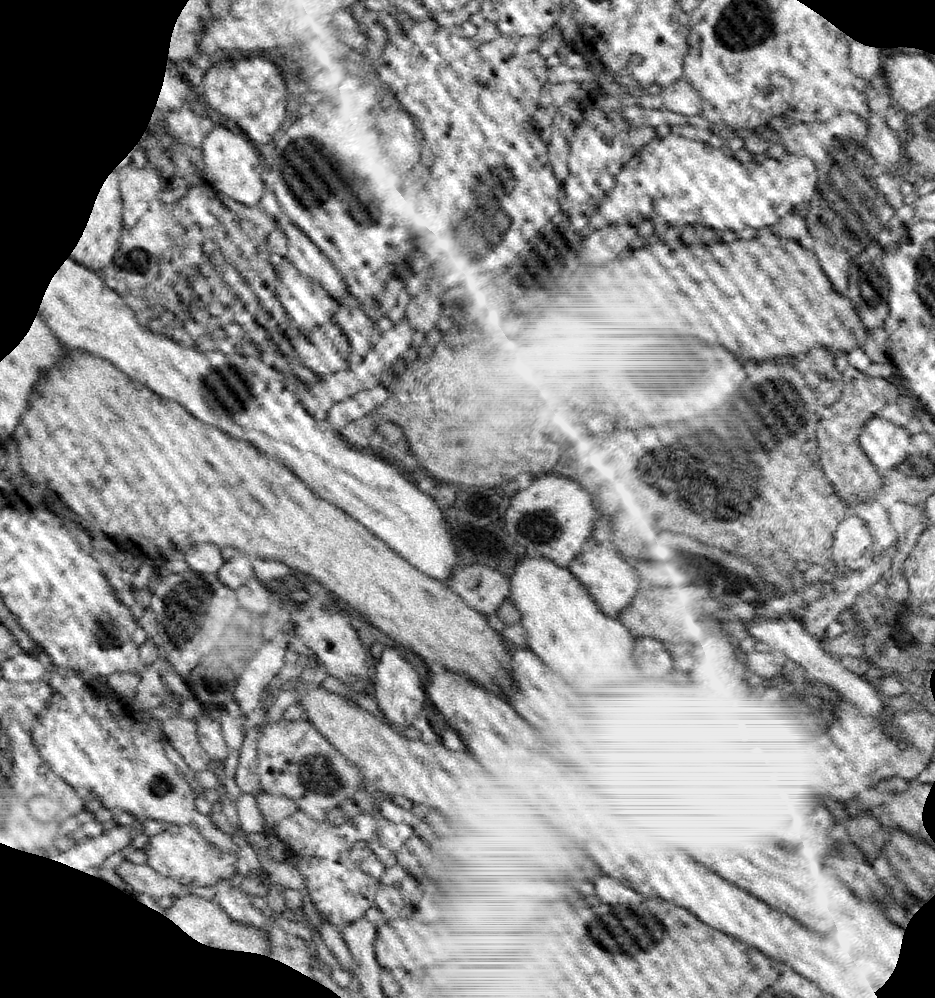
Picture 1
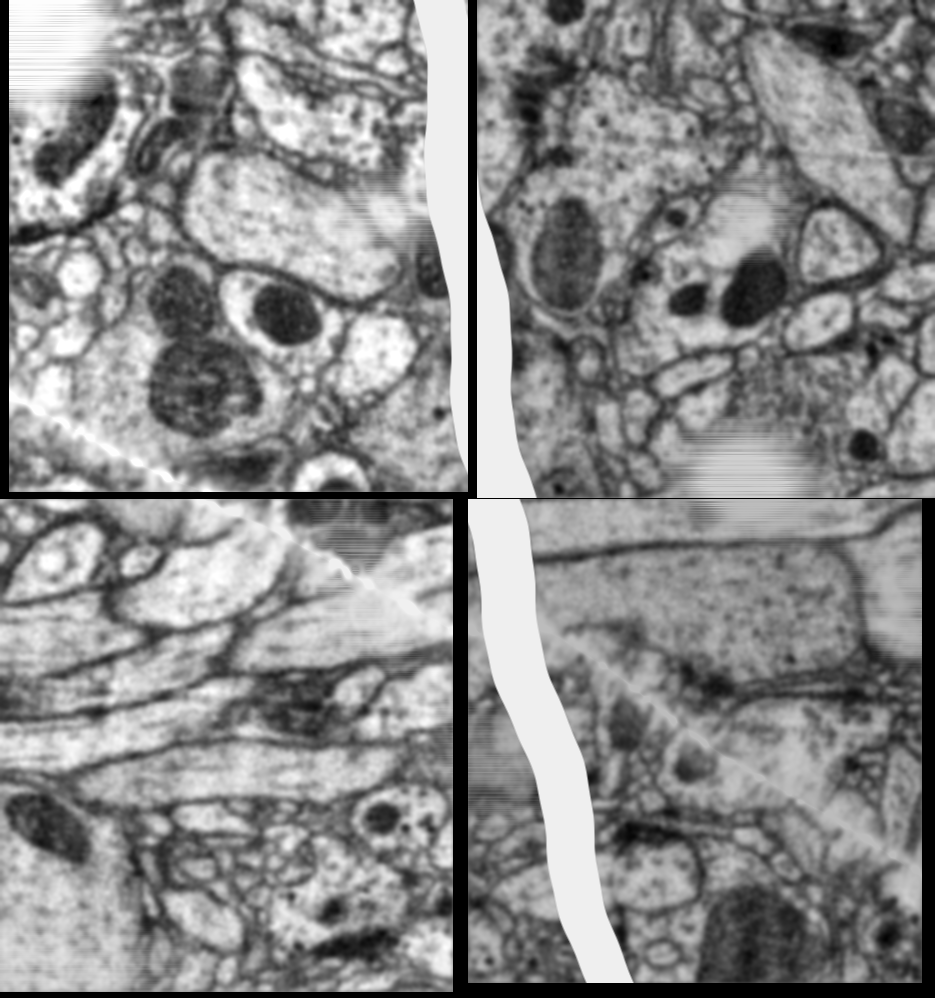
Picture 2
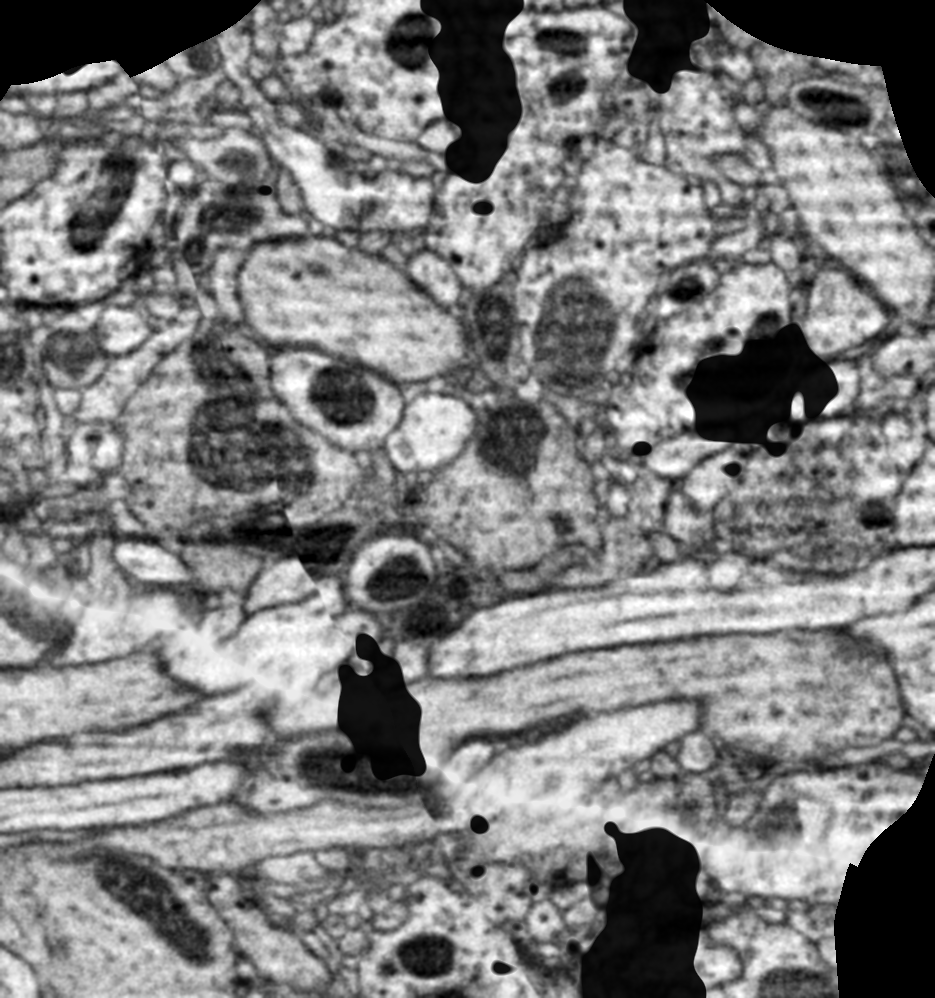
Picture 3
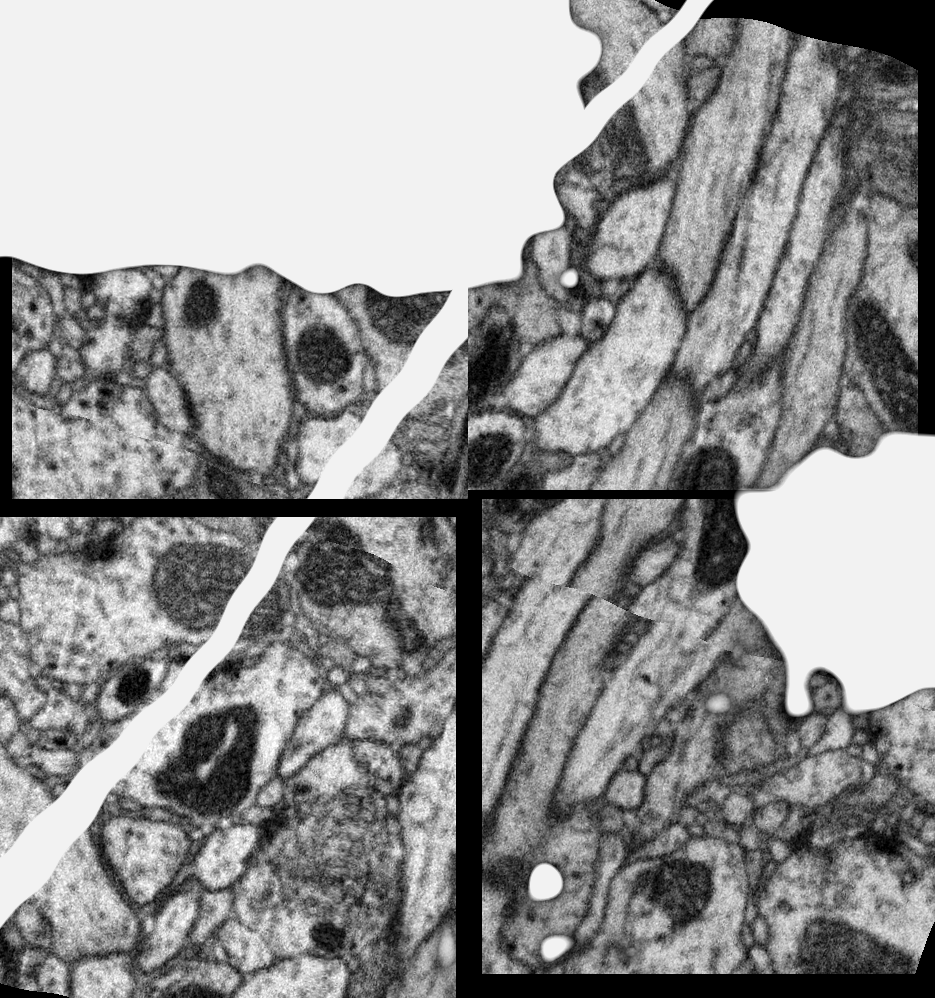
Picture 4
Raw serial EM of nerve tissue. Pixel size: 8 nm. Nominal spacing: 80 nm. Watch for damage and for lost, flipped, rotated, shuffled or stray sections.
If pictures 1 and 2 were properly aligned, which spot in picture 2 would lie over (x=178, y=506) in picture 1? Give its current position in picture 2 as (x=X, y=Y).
(x=696, y=631)

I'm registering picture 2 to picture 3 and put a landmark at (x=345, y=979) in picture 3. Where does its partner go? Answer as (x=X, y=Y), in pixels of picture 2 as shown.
(x=250, y=929)

